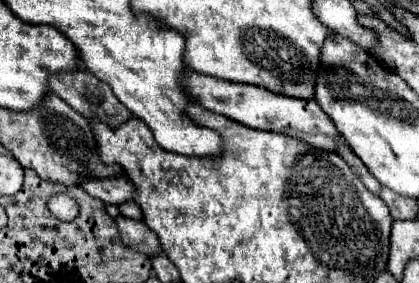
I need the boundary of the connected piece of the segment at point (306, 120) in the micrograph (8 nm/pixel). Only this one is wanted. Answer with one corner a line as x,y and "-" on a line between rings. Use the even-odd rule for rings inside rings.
192,72
192,76
188,76
184,84
188,84
188,92
196,96
196,102
202,108
222,114
230,120
236,120
248,128
280,132
280,134
298,138
302,142
308,142
316,148
326,148
326,150
334,150
334,144
342,140
332,120
322,112
322,108
314,100
276,96
276,92
264,92
262,88
256,88
256,86
232,84
230,80
216,80
212,76
204,76
196,72

